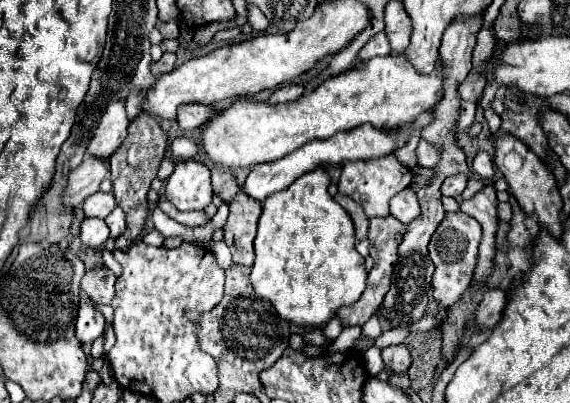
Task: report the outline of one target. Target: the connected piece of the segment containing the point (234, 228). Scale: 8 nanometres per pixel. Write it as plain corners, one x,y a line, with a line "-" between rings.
243,191
235,195
235,201
229,205
229,217
227,223
223,227
225,231
225,243
231,250
232,260
240,265
253,265
255,253
253,253
253,239
257,232
257,219
261,215
261,203
259,201
251,201
251,197
247,197

